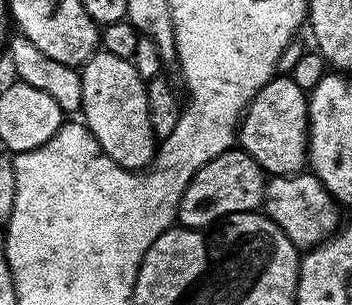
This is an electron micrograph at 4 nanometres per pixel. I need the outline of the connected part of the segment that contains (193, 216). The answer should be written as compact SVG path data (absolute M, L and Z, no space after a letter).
M232 148L221 152L221 156L209 160L209 164L205 164L192 176L179 205L178 221L184 227L203 230L208 228L207 226L214 227L220 220L226 220L230 214L249 212L250 210L258 211L263 204L263 193L267 187L267 179L268 175L259 167L257 160L253 160L253 156L249 156L242 148Z

